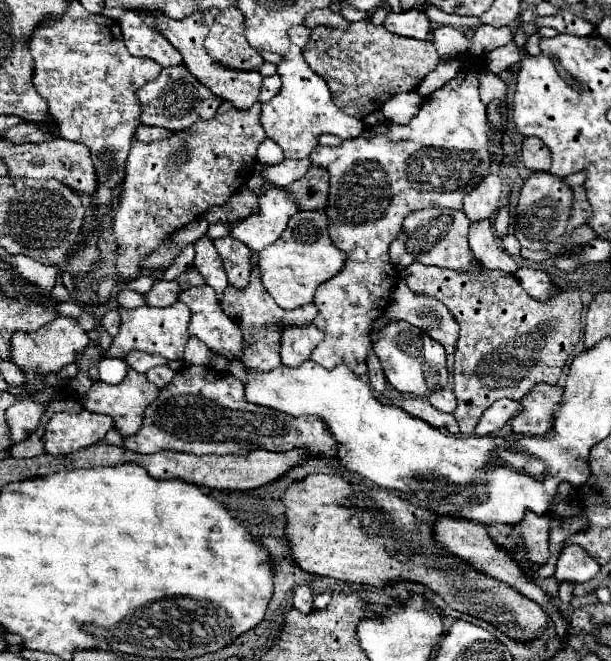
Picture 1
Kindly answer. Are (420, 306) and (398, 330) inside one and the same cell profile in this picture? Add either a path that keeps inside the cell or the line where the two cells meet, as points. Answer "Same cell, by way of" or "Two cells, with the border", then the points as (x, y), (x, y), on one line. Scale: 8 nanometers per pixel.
Two cells, with the border (390, 321), (406, 321), (409, 325), (414, 325), (431, 337), (432, 340), (438, 341), (443, 345), (448, 354)

